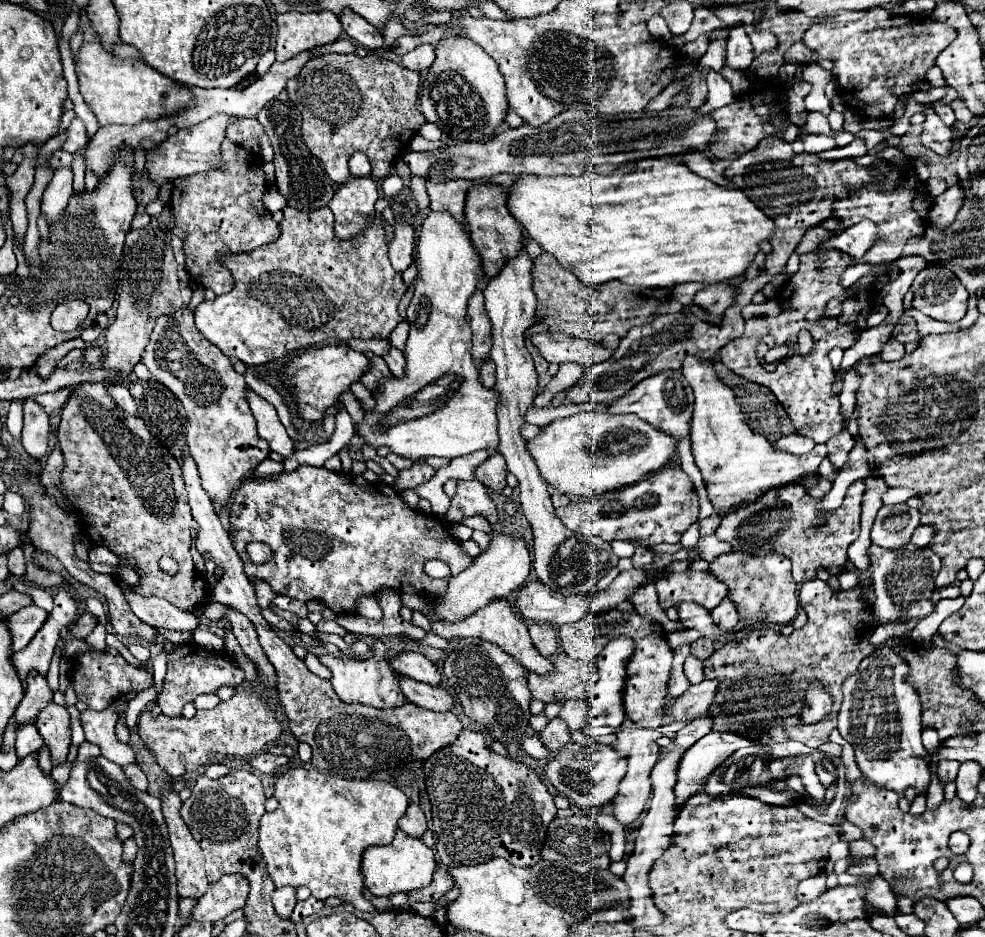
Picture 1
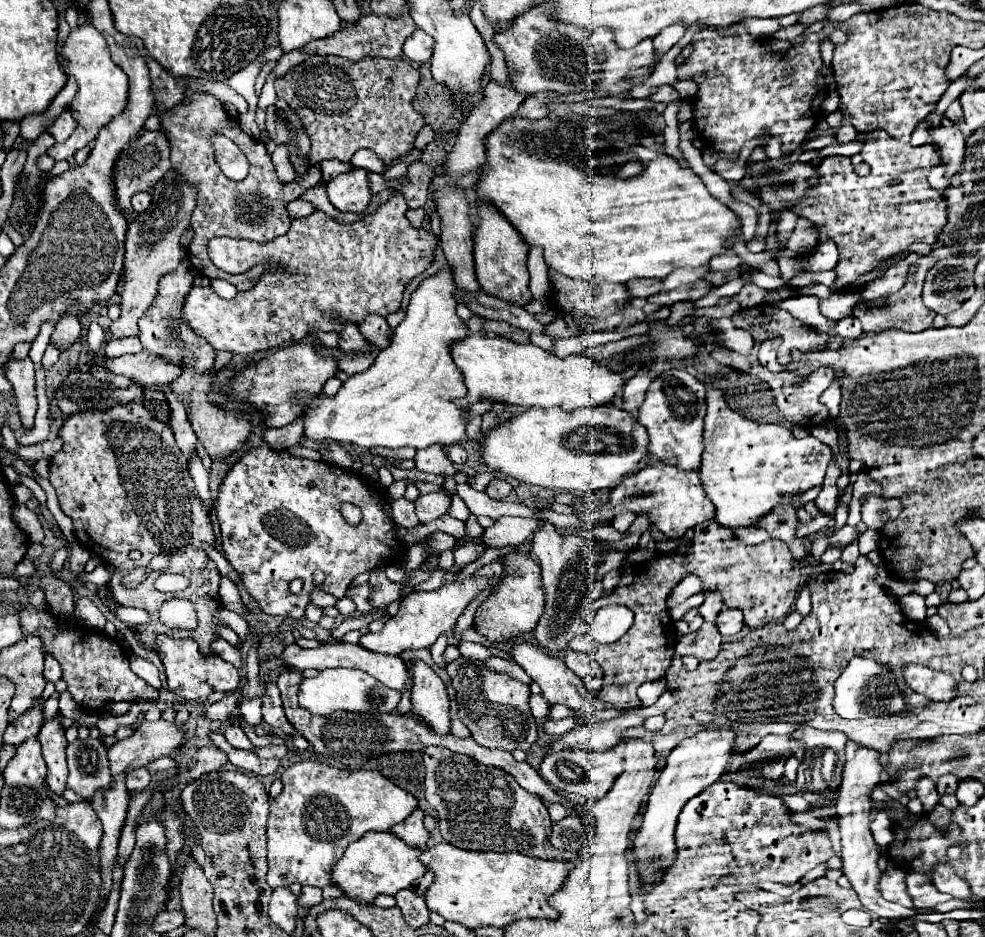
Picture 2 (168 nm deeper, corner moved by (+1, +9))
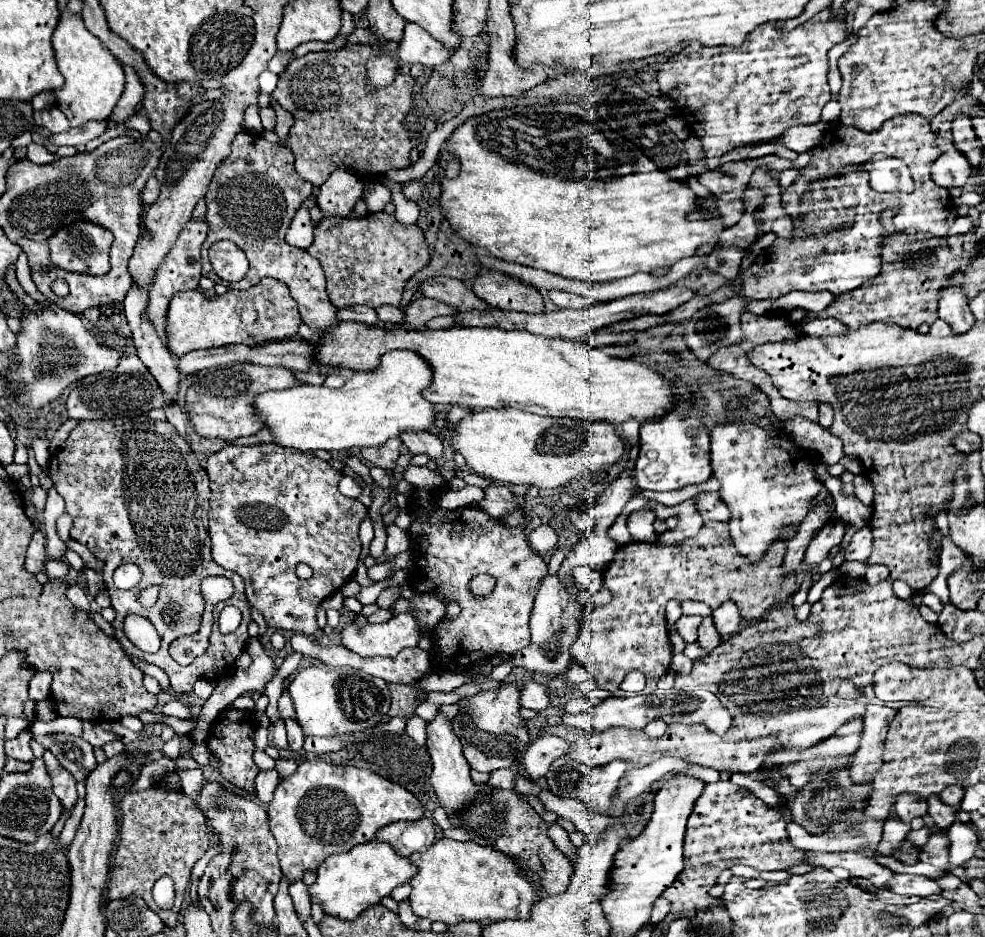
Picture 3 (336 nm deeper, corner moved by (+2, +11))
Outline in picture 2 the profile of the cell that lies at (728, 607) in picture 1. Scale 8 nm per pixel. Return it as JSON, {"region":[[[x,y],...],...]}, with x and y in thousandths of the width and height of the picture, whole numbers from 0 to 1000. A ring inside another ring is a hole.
{"region":[[[735,648],[727,661],[727,669],[733,678],[747,678],[753,673],[755,669],[755,658],[753,658],[753,652],[751,650],[741,650],[741,648]]]}

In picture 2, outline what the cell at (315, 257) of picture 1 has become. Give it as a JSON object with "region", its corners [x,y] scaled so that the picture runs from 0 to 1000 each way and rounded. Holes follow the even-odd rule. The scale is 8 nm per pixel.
{"region":[[[400,204],[396,215],[390,217],[380,229],[374,229],[372,236],[363,238],[345,238],[333,232],[329,225],[319,225],[313,232],[303,232],[296,236],[296,242],[290,251],[274,257],[274,259],[256,259],[242,257],[231,253],[219,253],[211,259],[211,268],[262,268],[260,281],[284,285],[266,293],[262,304],[256,311],[242,313],[238,319],[229,321],[217,313],[213,306],[195,306],[195,311],[187,319],[185,340],[187,345],[205,362],[209,362],[219,375],[234,377],[260,377],[284,370],[288,366],[307,364],[315,349],[323,349],[327,353],[345,353],[351,343],[368,345],[374,334],[382,334],[392,338],[406,330],[408,313],[414,300],[422,293],[430,291],[432,285],[441,279],[441,266],[445,261],[445,253],[432,244],[422,244],[412,234],[412,215],[408,206]],[[343,334],[343,340],[335,336]]]}

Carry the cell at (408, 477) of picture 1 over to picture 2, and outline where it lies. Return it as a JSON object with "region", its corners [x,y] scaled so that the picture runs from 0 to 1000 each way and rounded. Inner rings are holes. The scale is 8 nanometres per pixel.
{"region":[[[441,475],[441,477],[432,477],[428,481],[422,481],[420,492],[422,492],[422,501],[426,501],[426,503],[451,507],[453,509],[451,520],[457,522],[457,524],[461,524],[461,520],[463,520],[463,513],[461,513],[463,501],[461,501],[459,492],[453,488],[451,477]]]}

